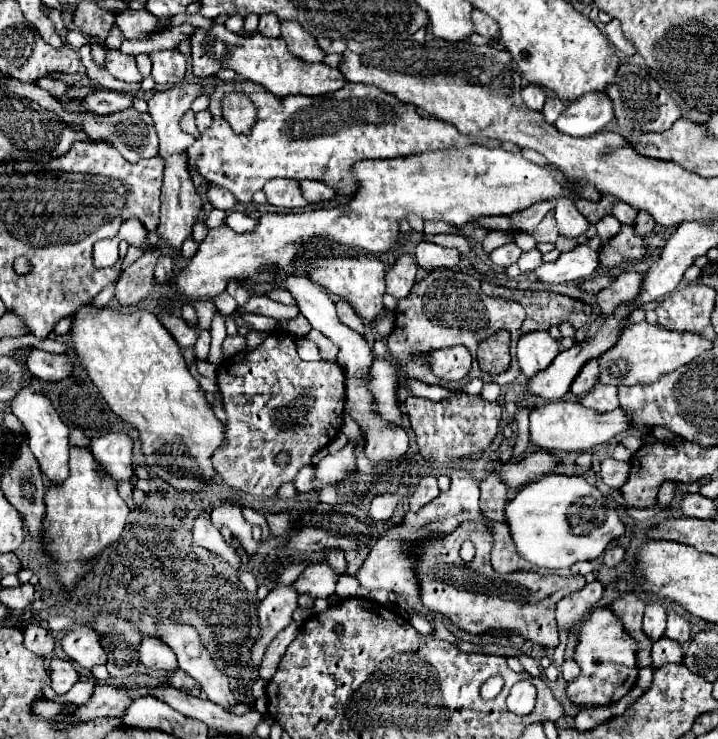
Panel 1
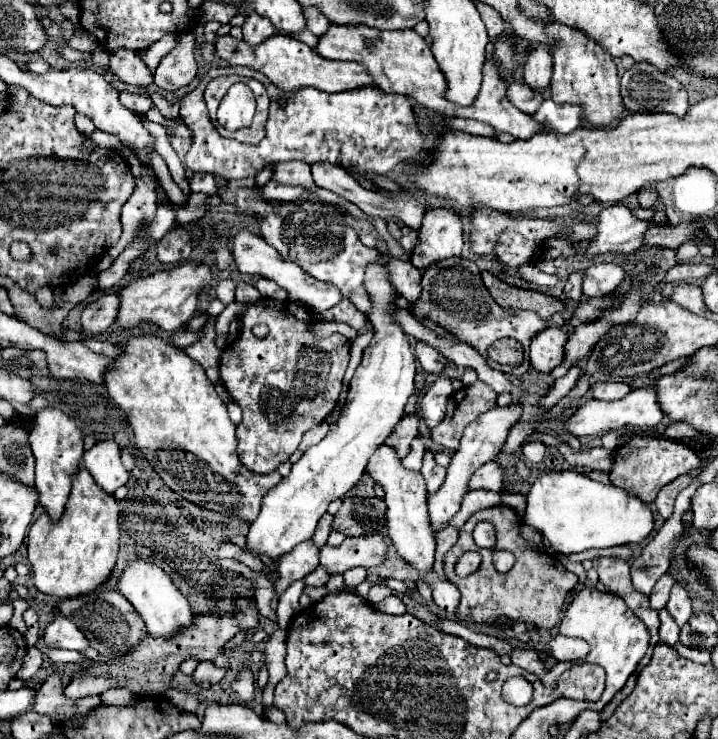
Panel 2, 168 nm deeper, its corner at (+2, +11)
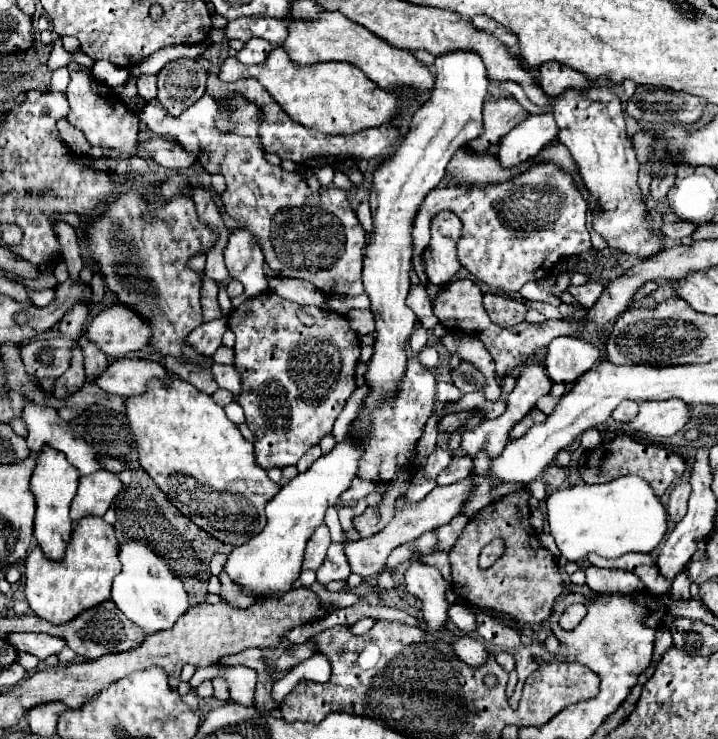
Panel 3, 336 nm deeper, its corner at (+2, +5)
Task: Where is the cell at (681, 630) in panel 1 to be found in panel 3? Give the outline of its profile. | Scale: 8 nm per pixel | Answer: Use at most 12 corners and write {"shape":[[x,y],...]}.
{"shape":[[682,570],[672,582],[672,600],[690,600],[690,578]]}

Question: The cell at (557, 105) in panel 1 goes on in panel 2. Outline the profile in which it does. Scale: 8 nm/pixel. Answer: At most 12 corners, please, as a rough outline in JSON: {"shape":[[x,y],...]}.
{"shape":[[520,82],[510,84],[506,96],[524,114],[534,114],[542,94]]}

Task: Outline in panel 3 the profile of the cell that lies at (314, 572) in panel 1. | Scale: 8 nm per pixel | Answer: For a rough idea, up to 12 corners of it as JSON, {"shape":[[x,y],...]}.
{"shape":[[474,474],[434,488],[422,502],[396,500],[378,534],[348,540],[362,578],[384,570],[390,552],[448,524],[470,498]]}

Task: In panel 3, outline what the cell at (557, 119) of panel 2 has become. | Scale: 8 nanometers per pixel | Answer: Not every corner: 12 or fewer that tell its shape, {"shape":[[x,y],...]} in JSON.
{"shape":[[552,112],[532,114],[500,140],[502,166],[518,166],[558,136]]}

